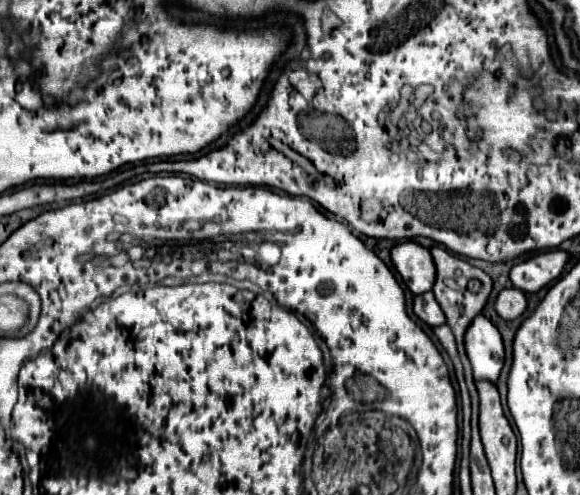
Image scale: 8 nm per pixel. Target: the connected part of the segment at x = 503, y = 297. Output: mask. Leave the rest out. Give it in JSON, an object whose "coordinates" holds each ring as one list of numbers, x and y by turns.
{"coordinates":[[508,288,508,290,502,290,496,298,496,312,504,318,504,320,516,320,524,314,528,302,526,302,526,296,522,290,518,288]]}

